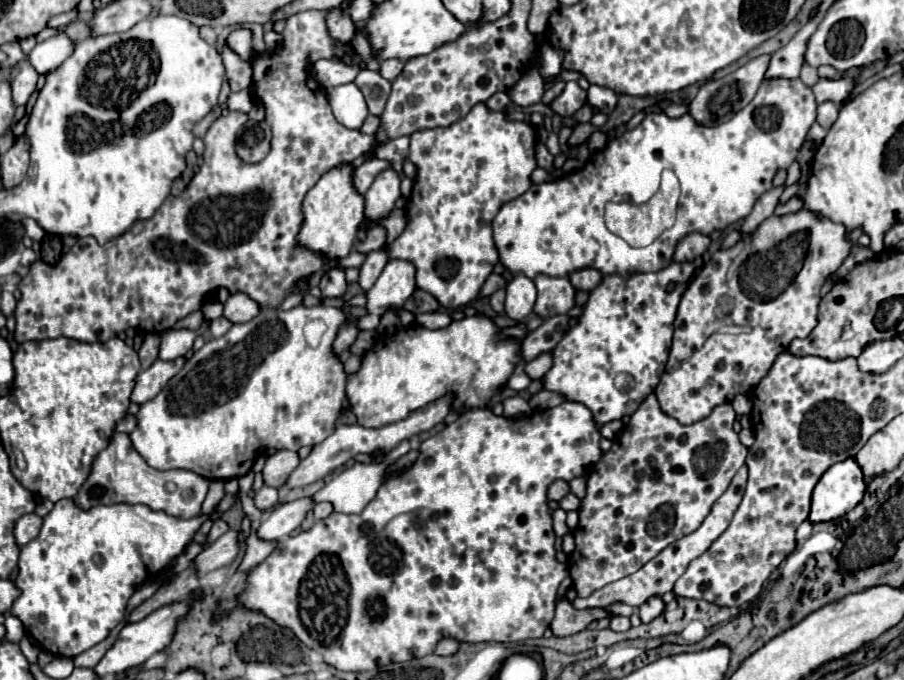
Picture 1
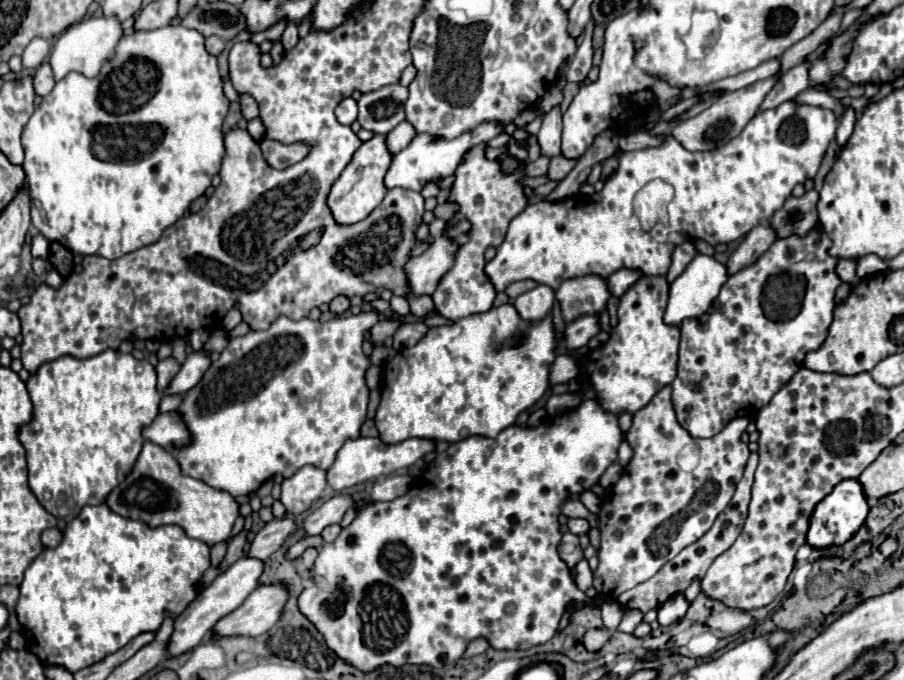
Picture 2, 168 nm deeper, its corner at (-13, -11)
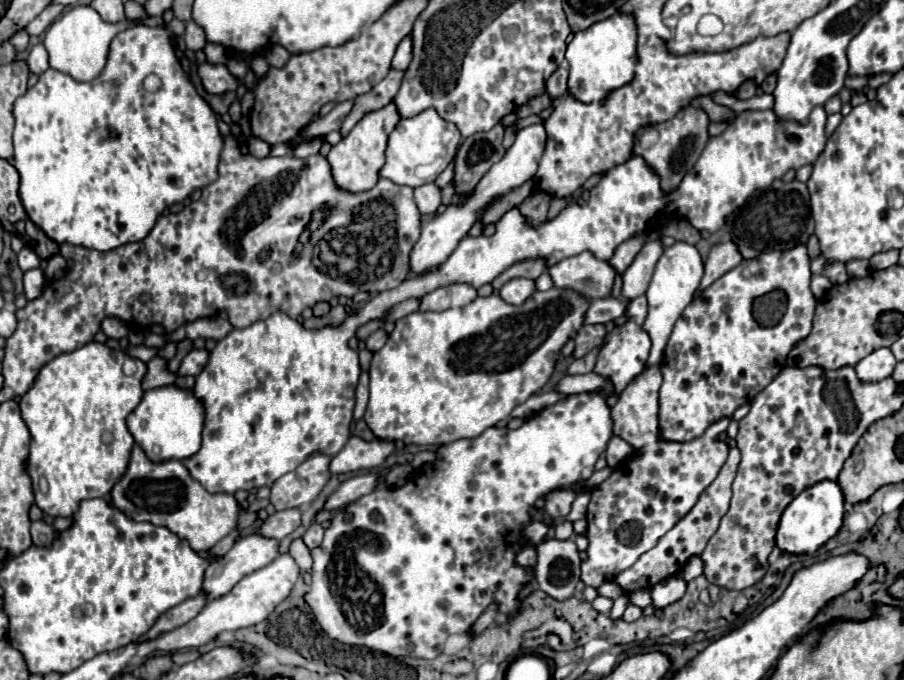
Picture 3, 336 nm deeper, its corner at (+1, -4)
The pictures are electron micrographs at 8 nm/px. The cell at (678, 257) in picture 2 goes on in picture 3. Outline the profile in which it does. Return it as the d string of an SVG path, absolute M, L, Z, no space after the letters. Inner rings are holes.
M660 238L650 240L650 244L646 244L646 248L642 248L642 252L638 252L634 262L622 274L622 280L624 280L622 294L626 298L642 296L646 292L646 288L652 280L652 272L656 268L656 262L660 260L662 252L664 252L664 244Z

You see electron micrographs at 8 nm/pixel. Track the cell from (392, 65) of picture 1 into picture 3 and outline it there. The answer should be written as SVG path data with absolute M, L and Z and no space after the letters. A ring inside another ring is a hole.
M406 36L406 38L400 42L400 46L398 46L396 54L394 54L392 68L394 68L394 70L406 70L408 64L410 64L410 60L412 60L412 42L410 42L410 36Z

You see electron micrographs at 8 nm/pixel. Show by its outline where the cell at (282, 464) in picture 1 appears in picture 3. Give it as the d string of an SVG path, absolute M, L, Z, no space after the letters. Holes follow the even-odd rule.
M314 454L296 470L280 476L272 484L272 506L276 510L288 510L298 508L302 504L310 504L330 478L328 464L330 458L326 454Z

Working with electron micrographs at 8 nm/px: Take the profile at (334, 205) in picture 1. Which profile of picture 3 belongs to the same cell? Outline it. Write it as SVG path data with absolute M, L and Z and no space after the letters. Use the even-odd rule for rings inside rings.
M394 102L388 104L382 110L370 112L366 114L352 130L348 136L344 136L336 146L332 146L328 158L328 164L332 168L332 178L334 184L346 192L366 192L370 190L376 182L378 182L378 170L384 164L384 150L386 150L386 140L388 134L394 130L394 126L398 124L400 116L396 112Z

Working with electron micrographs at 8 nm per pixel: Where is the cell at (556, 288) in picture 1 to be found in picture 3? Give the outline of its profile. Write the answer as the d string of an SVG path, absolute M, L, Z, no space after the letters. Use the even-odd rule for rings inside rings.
M582 252L554 264L548 268L548 274L556 288L574 290L584 298L606 298L616 276L608 262L598 260L590 252Z

